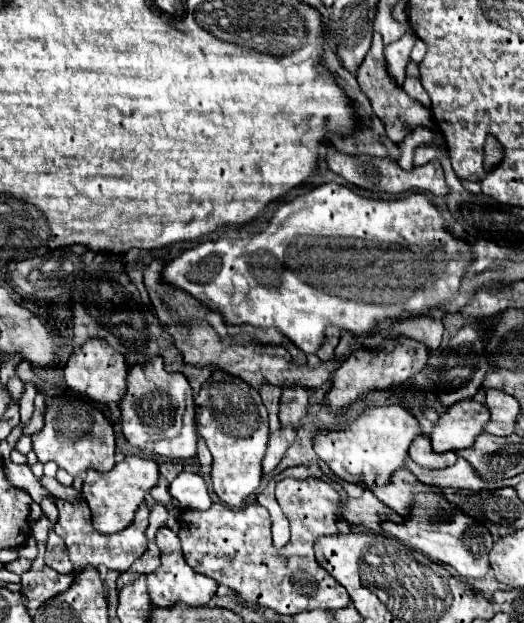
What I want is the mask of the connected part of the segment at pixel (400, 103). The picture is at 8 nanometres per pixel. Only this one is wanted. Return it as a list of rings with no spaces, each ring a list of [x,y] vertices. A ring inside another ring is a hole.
[[[374,32],[374,38],[372,38],[372,46],[364,58],[364,62],[360,64],[358,68],[358,74],[356,74],[356,80],[362,88],[362,92],[370,98],[370,104],[372,104],[372,110],[374,114],[384,122],[384,128],[386,128],[386,136],[392,140],[392,142],[400,142],[406,134],[410,134],[416,126],[432,126],[432,116],[430,116],[430,110],[420,106],[416,100],[412,100],[400,86],[394,84],[394,80],[388,76],[388,68],[386,68],[386,62],[384,62],[384,44],[382,44],[382,36],[378,32]]]

